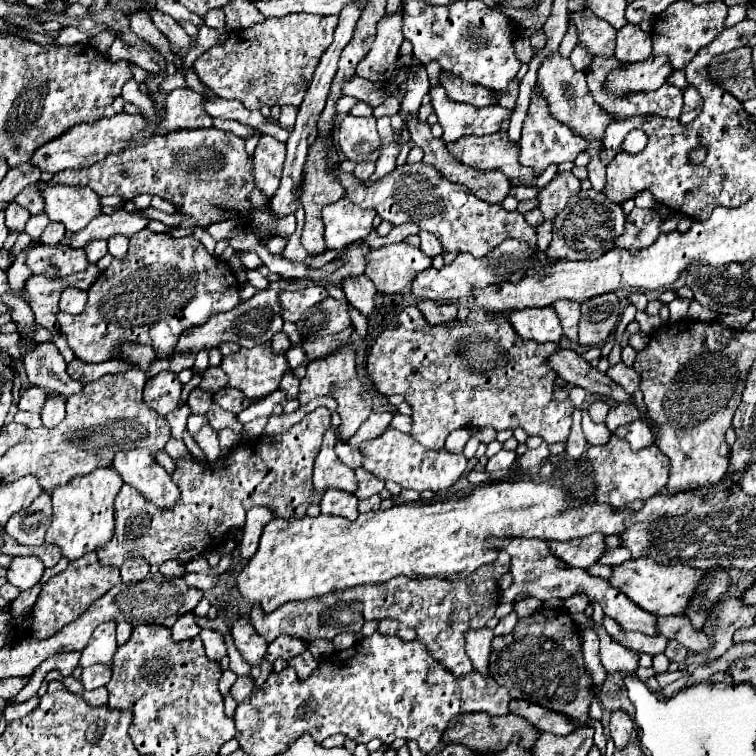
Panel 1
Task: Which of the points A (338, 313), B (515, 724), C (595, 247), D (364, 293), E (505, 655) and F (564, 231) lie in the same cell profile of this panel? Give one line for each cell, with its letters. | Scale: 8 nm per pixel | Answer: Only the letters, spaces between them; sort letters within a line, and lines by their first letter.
A
B
C F
D
E

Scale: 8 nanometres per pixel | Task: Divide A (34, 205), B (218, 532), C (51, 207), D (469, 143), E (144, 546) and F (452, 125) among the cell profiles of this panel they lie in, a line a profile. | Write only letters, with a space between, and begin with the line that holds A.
A
B E
C
D
F

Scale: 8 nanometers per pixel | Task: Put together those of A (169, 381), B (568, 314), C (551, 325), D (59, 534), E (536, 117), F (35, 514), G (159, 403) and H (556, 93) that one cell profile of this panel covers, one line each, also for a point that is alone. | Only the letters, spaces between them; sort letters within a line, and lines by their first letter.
A G
B
C
D
E
F
H

